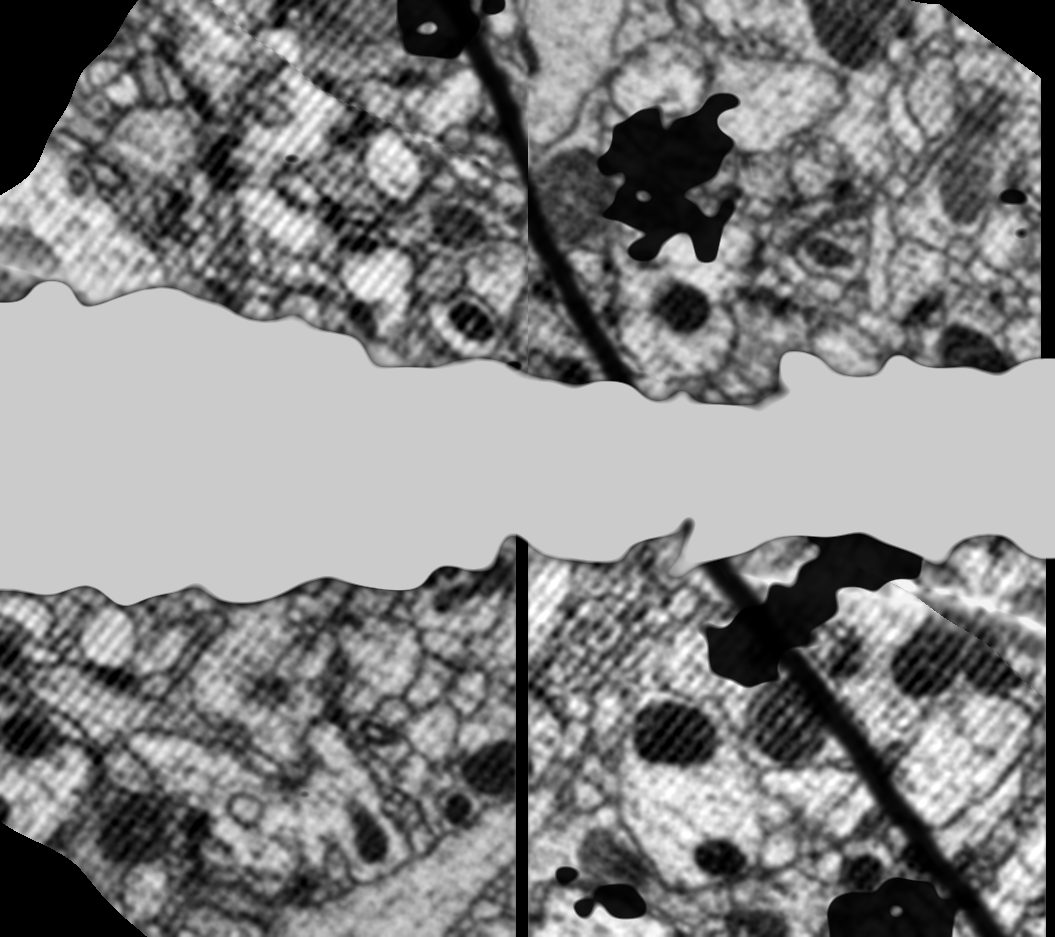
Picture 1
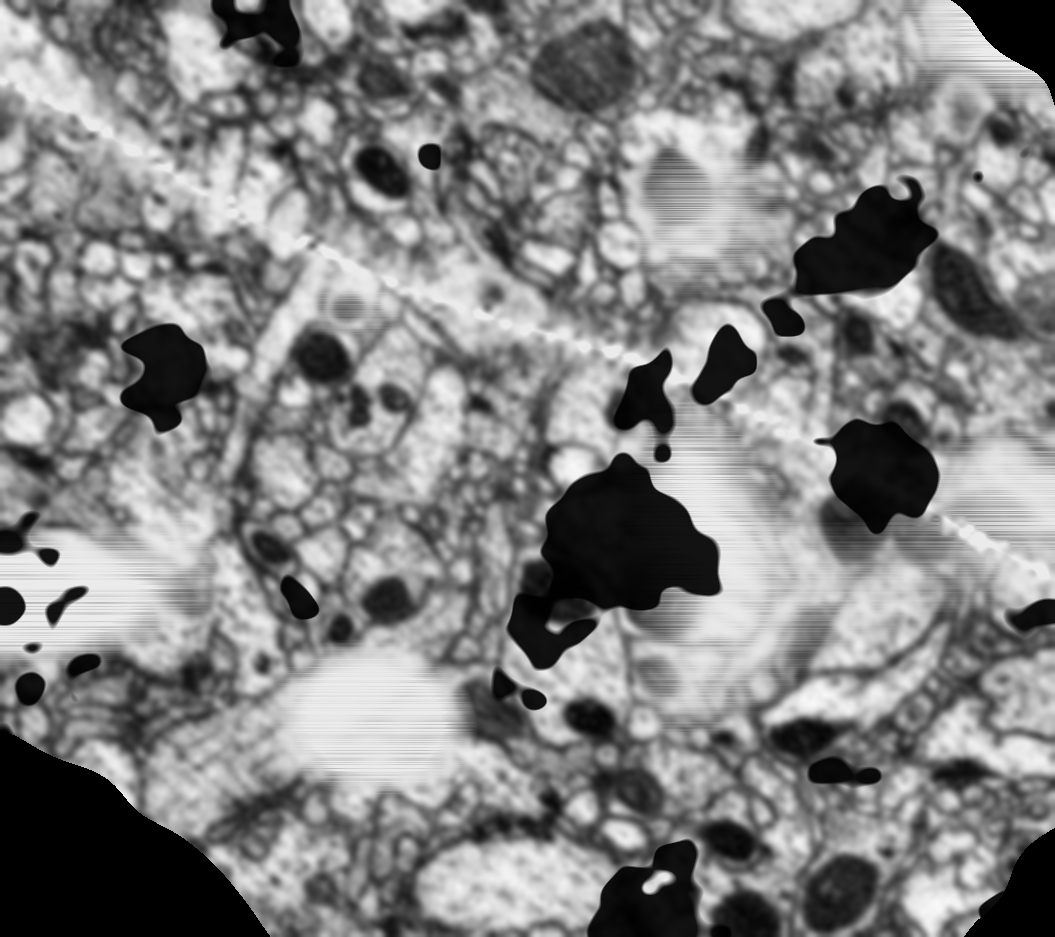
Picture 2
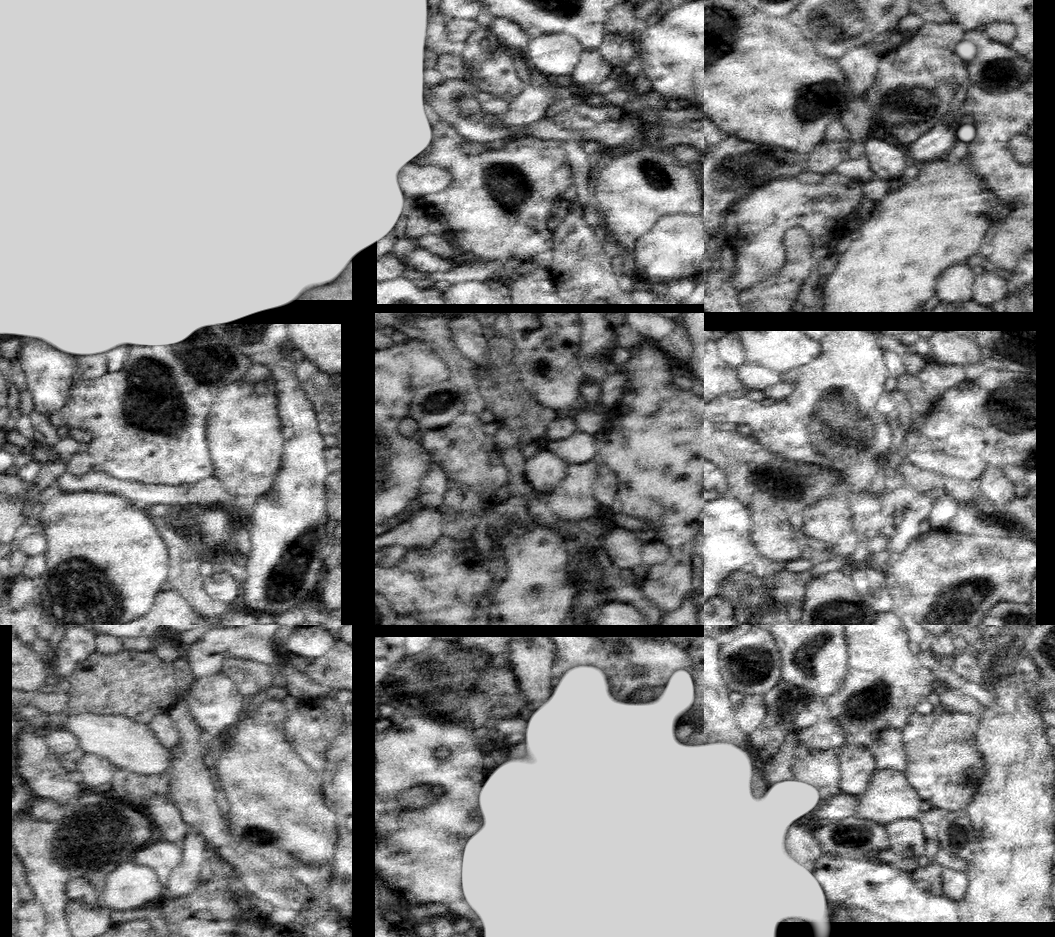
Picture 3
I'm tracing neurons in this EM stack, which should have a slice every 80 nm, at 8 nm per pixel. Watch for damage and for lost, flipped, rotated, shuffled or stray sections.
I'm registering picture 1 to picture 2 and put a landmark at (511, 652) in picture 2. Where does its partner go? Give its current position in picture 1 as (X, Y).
(631, 803)

